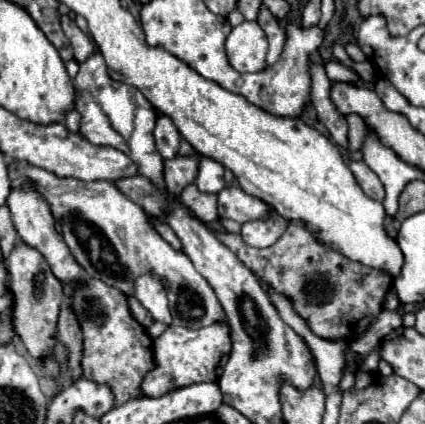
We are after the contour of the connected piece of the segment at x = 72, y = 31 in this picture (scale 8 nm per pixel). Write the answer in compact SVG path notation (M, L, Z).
M63 16L63 18L61 18L61 26L63 26L63 32L67 34L67 38L71 40L71 46L73 46L73 52L75 52L75 60L77 60L79 64L85 62L85 60L95 52L95 46L93 46L93 42L91 42L91 38L85 36L85 34L77 28L75 20L69 18L69 16Z

